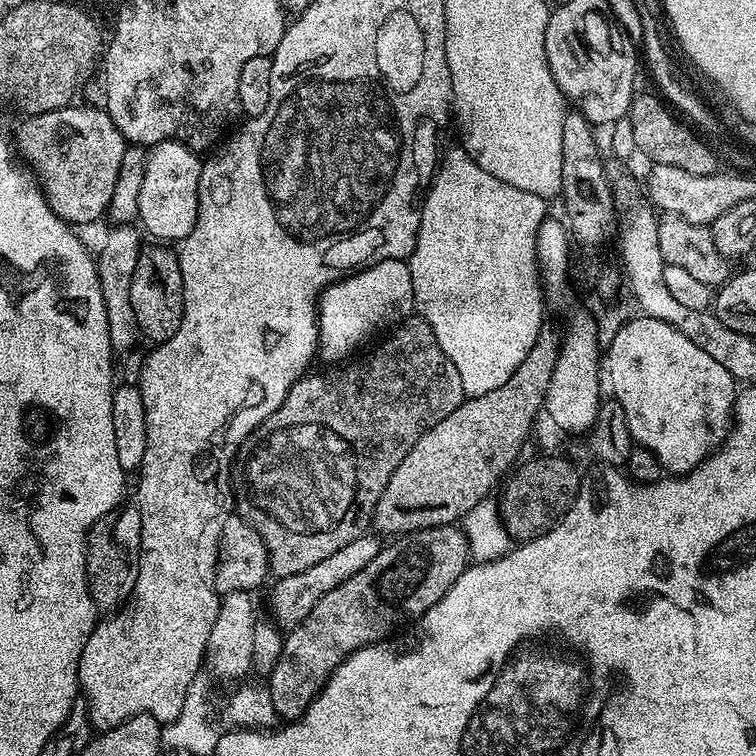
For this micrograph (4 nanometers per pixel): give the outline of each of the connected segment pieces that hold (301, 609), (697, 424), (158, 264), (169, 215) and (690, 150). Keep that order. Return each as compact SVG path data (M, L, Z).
M362 534L358 538L346 542L346 546L342 546L342 550L334 550L334 554L330 554L330 558L322 558L322 562L310 566L310 570L279 577L272 588L272 612L276 615L272 616L275 623L288 630L295 628L297 624L303 622L306 614L310 614L310 610L314 610L314 606L322 598L322 594L334 590L334 586L346 582L346 578L358 574L358 570L362 570L362 566L366 566L366 562L374 562L374 558L378 558L380 553L382 540L379 535L368 535Z
M643 314L637 315L637 317L637 320L629 319L627 322L621 324L620 329L610 338L609 344L612 345L609 346L608 352L606 348L606 362L608 358L606 380L607 383L608 380L612 383L611 395L619 402L626 414L628 435L632 437L639 447L641 444L646 451L652 452L653 458L665 468L665 473L683 474L685 472L693 472L728 439L728 433L734 424L738 381L732 377L730 370L726 370L726 366L722 366L722 362L714 362L714 358L710 358L710 354L706 354L706 350L702 350L702 346L694 346L694 342L690 342L690 338L686 338L686 334L682 334L679 330L674 330L674 326L670 326L666 322L660 322L658 318L650 318Z
M153 243L153 248L141 247L138 266L134 266L134 278L130 282L130 302L134 306L134 318L140 327L143 339L159 342L169 340L178 330L184 317L184 283L180 258L171 247Z
M164 140L147 149L146 172L142 174L142 194L138 194L138 220L143 231L160 242L182 242L194 230L198 218L198 182L202 160L179 140Z
M643 92L632 97L626 117L633 128L635 151L649 156L652 164L678 166L678 170L686 170L689 174L714 174L718 170L716 156L695 136L696 132L683 119L675 120L673 109L659 95Z

